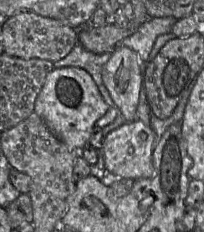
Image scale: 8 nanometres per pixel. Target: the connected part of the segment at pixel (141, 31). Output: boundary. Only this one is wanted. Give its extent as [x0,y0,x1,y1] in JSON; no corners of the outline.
[118,17,176,65]

